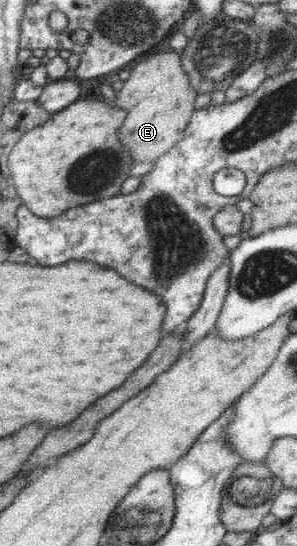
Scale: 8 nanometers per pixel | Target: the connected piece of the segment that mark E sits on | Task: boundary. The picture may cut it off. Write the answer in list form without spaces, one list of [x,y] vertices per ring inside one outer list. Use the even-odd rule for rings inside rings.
[[[150,50],[150,56],[148,56],[148,58],[146,58],[145,60],[142,60],[141,62],[138,62],[136,65],[134,65],[134,67],[132,69],[129,70],[129,77],[126,79],[126,81],[123,82],[123,85],[121,87],[121,89],[116,93],[115,95],[115,99],[113,100],[113,103],[115,104],[115,106],[118,106],[118,108],[124,108],[124,110],[126,110],[126,118],[124,118],[124,124],[122,124],[122,126],[120,126],[120,132],[118,132],[118,136],[120,136],[120,142],[122,142],[122,144],[124,144],[124,146],[126,146],[126,148],[128,148],[128,150],[130,150],[130,156],[132,156],[132,160],[134,160],[134,162],[146,162],[146,160],[157,160],[158,158],[160,158],[160,156],[163,156],[166,152],[168,152],[168,150],[170,150],[170,148],[172,148],[172,146],[177,145],[178,140],[180,140],[184,134],[184,128],[186,128],[186,126],[188,125],[188,121],[190,119],[190,116],[192,115],[194,109],[194,98],[196,98],[196,91],[194,89],[192,89],[189,86],[189,76],[188,73],[181,67],[181,56],[176,53],[175,51],[164,51],[164,50],[156,50],[156,52],[154,52],[154,54],[151,54],[151,50]]]

